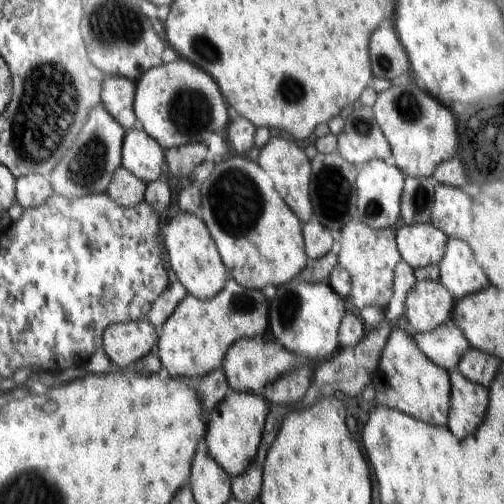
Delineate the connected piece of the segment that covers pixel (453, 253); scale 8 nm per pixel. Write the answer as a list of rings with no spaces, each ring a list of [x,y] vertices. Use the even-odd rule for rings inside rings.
[[[449,238],[439,264],[439,281],[454,300],[488,288],[488,278],[474,260],[468,241]]]

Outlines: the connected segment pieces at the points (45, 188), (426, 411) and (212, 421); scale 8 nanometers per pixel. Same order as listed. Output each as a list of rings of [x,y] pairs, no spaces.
[[[39,174],[22,176],[16,182],[16,196],[19,197],[16,202],[24,210],[46,204],[53,194],[54,189],[51,187],[50,180]]]
[[[399,325],[390,332],[382,350],[378,370],[371,380],[376,389],[373,404],[398,410],[428,424],[447,425],[451,402],[449,374],[424,356],[413,340],[413,334],[414,331],[408,326]]]
[[[228,390],[224,400],[214,410],[210,410],[204,434],[207,452],[231,478],[242,474],[253,463],[260,446],[268,409],[269,403],[261,395]]]

